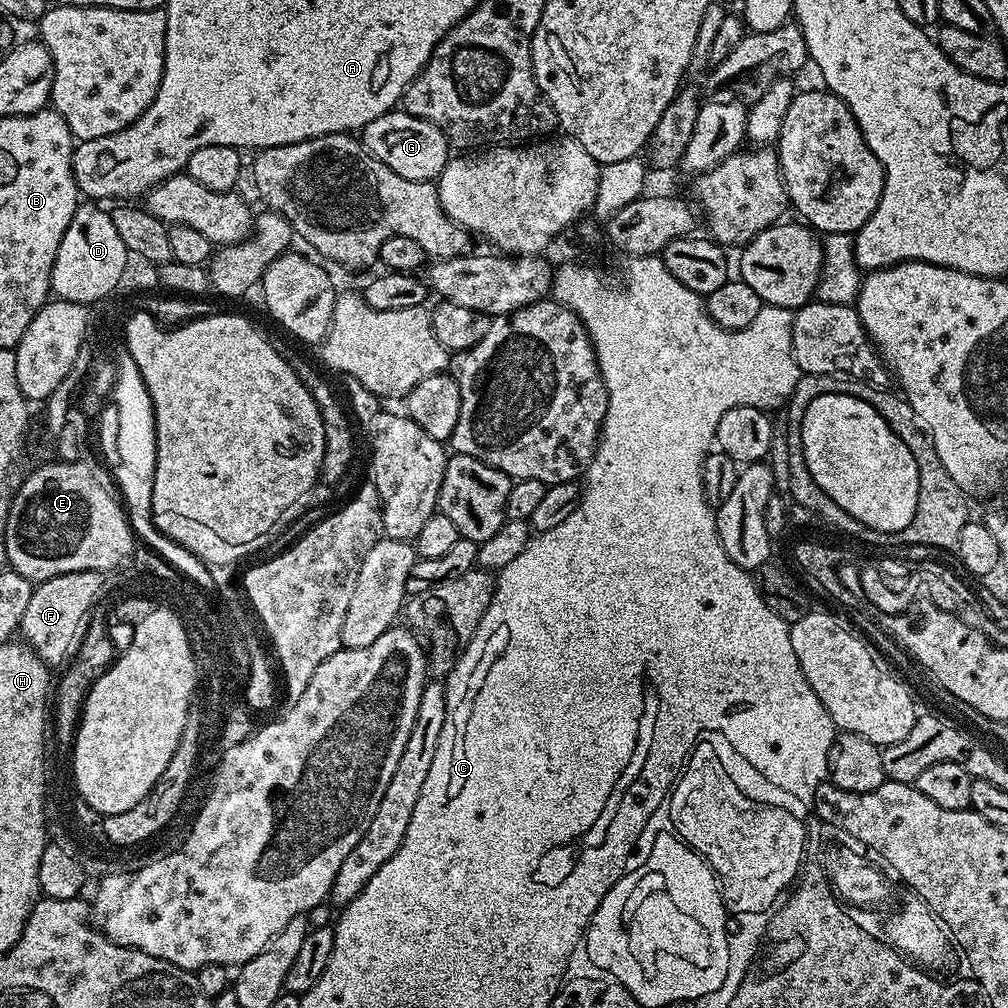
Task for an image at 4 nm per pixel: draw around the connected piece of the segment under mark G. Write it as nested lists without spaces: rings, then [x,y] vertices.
[[[393,110],[374,118],[374,122],[362,130],[362,143],[369,154],[378,158],[378,162],[390,166],[394,174],[411,180],[435,181],[450,159],[448,135],[438,126],[414,118],[403,110]]]

